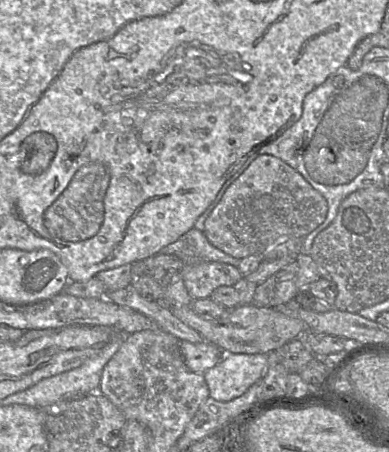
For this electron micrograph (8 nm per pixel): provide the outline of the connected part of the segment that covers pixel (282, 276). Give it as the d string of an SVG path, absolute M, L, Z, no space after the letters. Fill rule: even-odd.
M294 259L286 267L257 286L252 304L259 307L276 308L292 302L297 294L298 271L299 266Z

